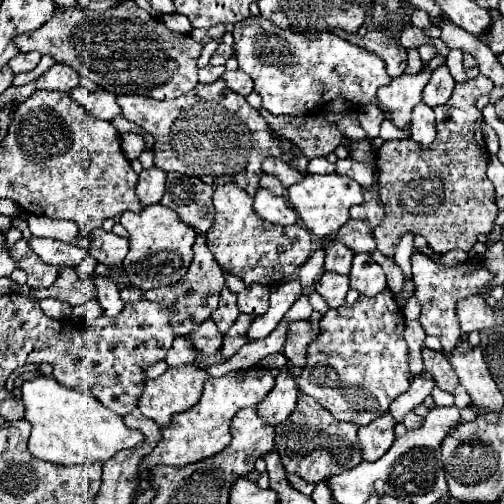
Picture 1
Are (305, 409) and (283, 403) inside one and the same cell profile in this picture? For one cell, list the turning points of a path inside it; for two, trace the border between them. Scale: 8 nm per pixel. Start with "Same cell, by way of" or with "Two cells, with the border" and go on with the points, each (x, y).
Two cells, with the border (275, 427), (279, 426), (280, 424), (283, 424), (290, 417), (290, 414), (294, 412), (294, 408), (296, 407), (297, 399), (299, 398), (300, 394)

